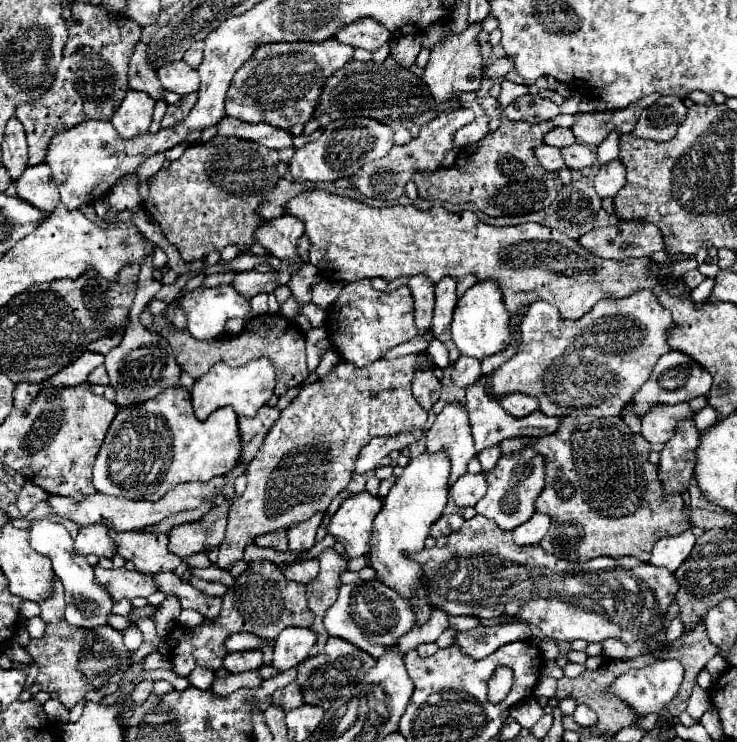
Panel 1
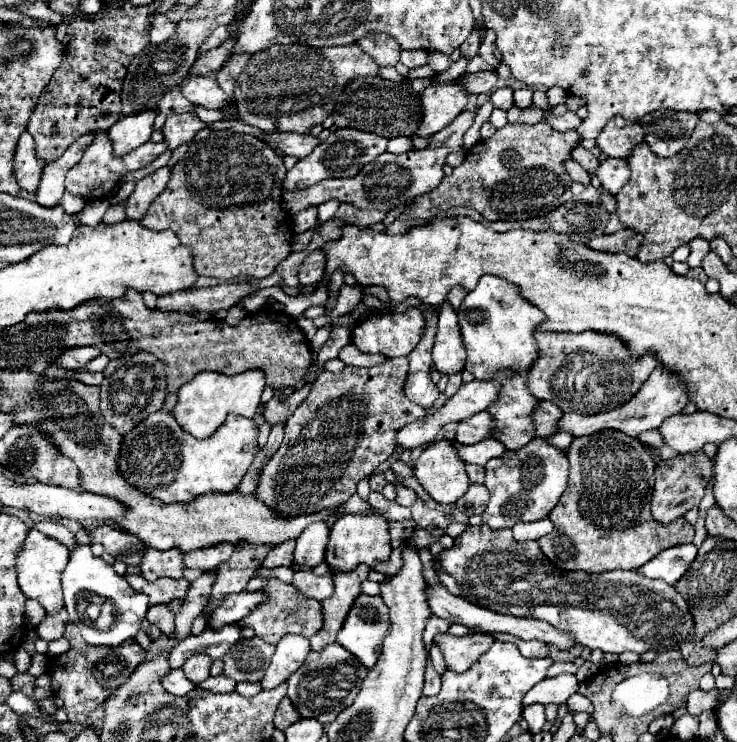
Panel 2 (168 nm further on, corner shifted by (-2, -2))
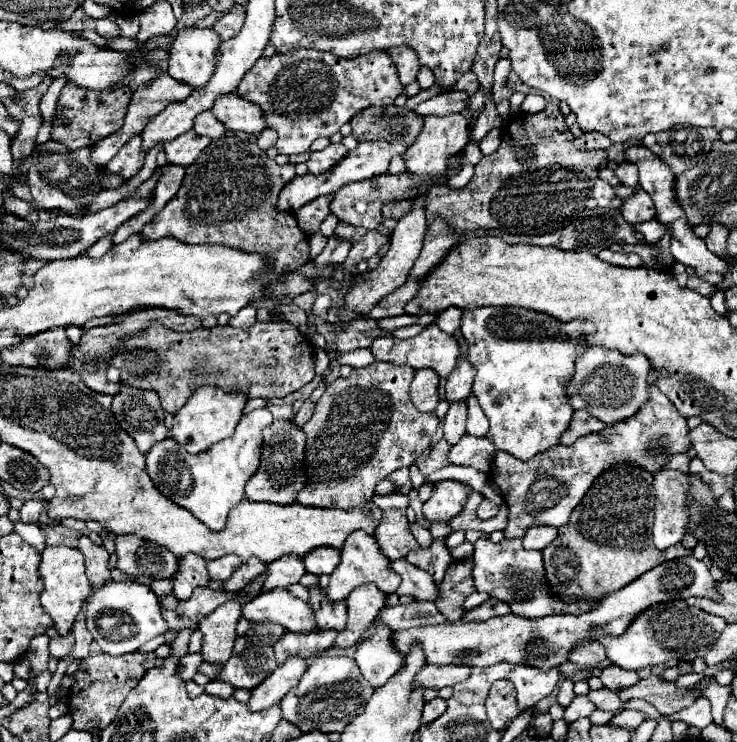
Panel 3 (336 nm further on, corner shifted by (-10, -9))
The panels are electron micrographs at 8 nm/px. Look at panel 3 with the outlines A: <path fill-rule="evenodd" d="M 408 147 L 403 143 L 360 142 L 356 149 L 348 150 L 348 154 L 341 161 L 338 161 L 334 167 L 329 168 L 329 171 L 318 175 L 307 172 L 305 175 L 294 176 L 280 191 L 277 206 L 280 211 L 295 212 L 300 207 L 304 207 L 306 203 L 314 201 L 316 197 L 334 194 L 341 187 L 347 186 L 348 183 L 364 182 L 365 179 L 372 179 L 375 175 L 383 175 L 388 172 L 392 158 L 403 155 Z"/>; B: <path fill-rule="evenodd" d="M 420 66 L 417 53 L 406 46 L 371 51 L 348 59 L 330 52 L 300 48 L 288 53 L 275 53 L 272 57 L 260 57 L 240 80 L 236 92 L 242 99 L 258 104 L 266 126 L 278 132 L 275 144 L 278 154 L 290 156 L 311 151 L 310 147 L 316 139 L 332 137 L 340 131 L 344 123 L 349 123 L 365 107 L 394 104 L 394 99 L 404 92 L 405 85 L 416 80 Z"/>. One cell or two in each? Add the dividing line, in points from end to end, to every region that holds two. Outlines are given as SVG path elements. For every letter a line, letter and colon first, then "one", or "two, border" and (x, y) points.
A: one
B: two, border (387, 50), (386, 52), (396, 69), (396, 74), (404, 85)

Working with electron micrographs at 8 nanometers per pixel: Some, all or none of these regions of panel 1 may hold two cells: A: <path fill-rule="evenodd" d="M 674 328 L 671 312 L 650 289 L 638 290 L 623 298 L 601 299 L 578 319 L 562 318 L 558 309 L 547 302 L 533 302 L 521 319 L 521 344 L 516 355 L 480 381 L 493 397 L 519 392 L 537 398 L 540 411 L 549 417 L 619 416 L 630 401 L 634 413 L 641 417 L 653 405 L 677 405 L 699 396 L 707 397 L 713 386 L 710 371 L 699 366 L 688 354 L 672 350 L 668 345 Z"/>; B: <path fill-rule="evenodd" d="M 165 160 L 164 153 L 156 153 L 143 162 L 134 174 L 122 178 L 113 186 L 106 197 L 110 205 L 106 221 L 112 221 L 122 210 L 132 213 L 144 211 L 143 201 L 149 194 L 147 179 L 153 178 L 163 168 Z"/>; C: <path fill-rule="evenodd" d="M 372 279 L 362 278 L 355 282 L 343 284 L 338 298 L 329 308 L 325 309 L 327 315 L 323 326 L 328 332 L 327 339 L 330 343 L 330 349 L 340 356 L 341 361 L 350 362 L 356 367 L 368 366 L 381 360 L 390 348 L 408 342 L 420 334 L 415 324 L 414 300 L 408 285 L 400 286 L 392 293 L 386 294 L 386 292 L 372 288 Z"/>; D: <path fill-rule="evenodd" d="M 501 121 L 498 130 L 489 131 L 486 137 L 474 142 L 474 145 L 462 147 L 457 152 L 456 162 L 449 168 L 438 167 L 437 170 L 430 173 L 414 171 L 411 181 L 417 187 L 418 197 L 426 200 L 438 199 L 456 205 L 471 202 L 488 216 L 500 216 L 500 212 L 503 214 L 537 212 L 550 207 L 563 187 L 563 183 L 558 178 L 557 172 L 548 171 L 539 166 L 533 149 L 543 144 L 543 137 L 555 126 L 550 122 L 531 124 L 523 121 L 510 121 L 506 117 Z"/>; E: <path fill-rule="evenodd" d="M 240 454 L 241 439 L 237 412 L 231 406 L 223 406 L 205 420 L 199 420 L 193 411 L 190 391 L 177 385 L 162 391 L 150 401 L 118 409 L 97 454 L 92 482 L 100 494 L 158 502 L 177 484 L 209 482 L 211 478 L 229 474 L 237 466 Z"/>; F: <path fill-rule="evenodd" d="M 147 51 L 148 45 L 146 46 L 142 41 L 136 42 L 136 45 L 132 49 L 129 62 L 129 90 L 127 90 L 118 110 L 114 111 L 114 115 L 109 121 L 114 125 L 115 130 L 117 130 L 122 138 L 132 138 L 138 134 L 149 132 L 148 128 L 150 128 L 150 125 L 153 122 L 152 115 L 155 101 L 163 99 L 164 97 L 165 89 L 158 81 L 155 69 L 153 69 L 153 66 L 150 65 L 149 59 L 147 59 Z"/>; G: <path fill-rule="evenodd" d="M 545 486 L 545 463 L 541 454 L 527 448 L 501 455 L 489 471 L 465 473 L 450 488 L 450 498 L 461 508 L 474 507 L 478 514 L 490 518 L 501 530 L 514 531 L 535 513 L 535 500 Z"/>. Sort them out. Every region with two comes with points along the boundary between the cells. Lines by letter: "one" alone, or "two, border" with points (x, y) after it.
A: two, border (671, 351), (668, 351), (655, 363), (649, 377), (633, 394), (631, 400)
B: two, border (134, 173), (139, 180), (138, 192), (144, 199)
C: one
D: one
E: one
F: two, border (129, 89), (145, 91), (155, 100)
G: two, border (485, 471), (485, 494), (472, 506)

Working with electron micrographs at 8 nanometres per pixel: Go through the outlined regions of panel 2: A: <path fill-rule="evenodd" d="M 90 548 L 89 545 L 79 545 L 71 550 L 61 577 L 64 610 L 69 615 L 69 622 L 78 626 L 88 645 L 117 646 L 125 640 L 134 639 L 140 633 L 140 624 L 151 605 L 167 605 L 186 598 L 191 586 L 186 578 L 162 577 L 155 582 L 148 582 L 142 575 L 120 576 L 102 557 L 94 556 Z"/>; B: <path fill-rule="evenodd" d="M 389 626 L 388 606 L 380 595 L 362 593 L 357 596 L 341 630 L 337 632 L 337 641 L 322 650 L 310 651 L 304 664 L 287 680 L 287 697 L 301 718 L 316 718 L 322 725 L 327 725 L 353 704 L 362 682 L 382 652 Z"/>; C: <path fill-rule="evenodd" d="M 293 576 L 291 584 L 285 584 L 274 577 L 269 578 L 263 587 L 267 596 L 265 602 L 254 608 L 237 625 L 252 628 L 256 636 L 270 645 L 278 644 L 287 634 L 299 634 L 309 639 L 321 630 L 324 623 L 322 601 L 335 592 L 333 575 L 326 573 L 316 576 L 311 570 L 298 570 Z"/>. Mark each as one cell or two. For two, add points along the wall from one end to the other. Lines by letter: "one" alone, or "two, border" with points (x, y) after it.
A: two, border (125, 576), (127, 582), (136, 590), (141, 591), (151, 604)
B: two, border (337, 640), (353, 655), (368, 671)
C: two, border (291, 584), (305, 597), (317, 599), (321, 603)

